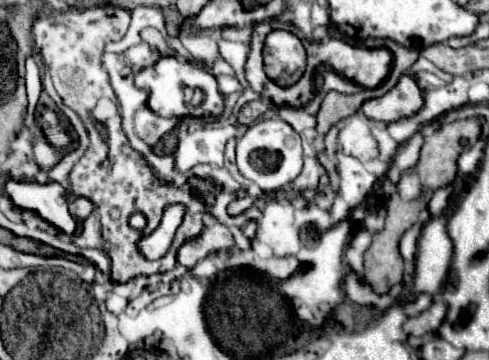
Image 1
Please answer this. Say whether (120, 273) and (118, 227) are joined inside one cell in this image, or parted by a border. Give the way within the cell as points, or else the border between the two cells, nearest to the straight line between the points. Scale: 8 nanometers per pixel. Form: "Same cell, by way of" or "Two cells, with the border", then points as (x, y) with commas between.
Same cell, by way of (126, 249)

